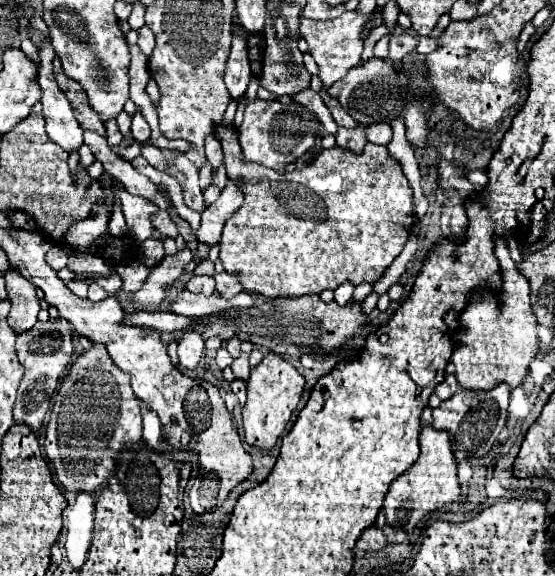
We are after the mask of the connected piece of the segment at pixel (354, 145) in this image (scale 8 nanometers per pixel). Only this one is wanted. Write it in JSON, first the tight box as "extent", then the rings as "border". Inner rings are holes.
{"extent":[336,123,368,153],"border":[[[360,123],[360,129],[338,129],[336,145],[350,149],[354,153],[360,153],[364,149],[364,145],[368,143],[366,131],[368,131],[368,125],[362,125],[362,123]]]}

